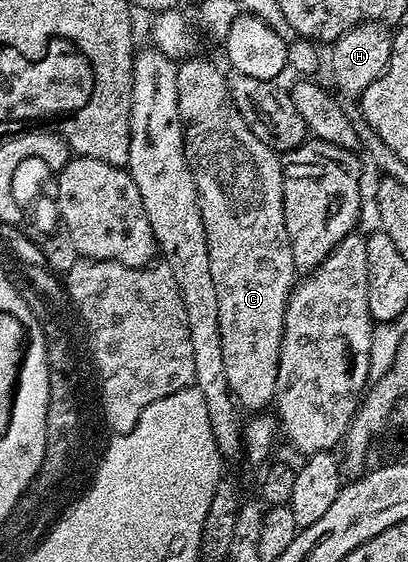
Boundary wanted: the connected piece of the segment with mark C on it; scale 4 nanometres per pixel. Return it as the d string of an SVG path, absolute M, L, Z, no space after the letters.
M197 57L178 63L179 118L184 125L185 156L199 193L209 244L209 269L213 271L213 284L217 284L217 304L221 304L221 356L225 356L225 376L235 401L244 411L263 412L275 401L285 308L297 281L291 237L285 228L283 163L280 155L262 143L242 119L230 98L224 72Z

